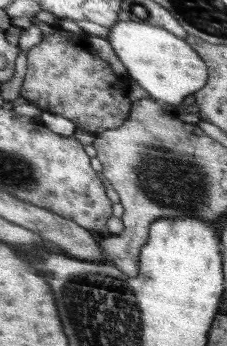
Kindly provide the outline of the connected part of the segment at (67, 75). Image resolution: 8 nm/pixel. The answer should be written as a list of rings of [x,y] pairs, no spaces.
[[[56,27],[49,35],[43,34],[39,44],[29,48],[20,96],[43,111],[66,117],[76,128],[96,135],[122,126],[132,107],[127,91],[132,77],[128,73],[125,77],[115,75],[107,61],[91,55],[82,43],[71,38],[71,33]]]

